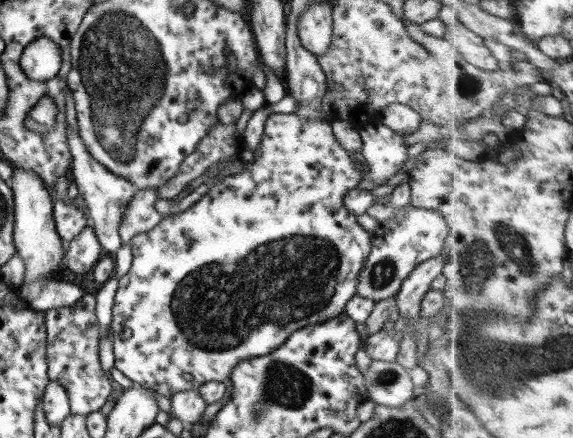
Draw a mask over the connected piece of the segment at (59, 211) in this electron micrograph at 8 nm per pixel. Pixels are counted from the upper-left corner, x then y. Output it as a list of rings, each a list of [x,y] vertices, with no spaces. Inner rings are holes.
[[[57,198],[53,201],[53,215],[56,231],[66,243],[76,239],[90,222],[85,209],[66,205]]]

